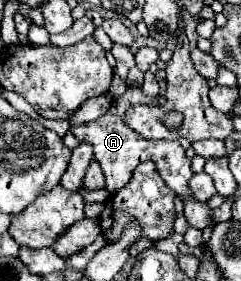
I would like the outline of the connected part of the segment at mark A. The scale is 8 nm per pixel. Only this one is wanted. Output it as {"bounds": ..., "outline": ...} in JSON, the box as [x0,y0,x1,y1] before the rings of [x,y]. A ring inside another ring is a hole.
{"bounds":[71,86,211,230],"outline":[[[131,86],[131,88],[127,88],[127,92],[123,96],[115,98],[111,102],[109,110],[99,120],[89,122],[89,124],[81,124],[81,126],[71,126],[71,132],[77,136],[77,140],[87,140],[93,144],[93,156],[101,164],[101,170],[105,174],[105,188],[111,194],[129,182],[137,164],[151,160],[157,166],[157,172],[163,178],[163,182],[171,190],[175,190],[179,196],[185,198],[185,216],[187,216],[189,226],[195,226],[199,230],[203,230],[205,226],[211,226],[211,210],[205,204],[193,200],[191,192],[187,188],[187,180],[191,178],[193,172],[191,172],[191,160],[187,158],[185,148],[177,140],[145,140],[143,136],[139,136],[135,130],[131,130],[127,126],[125,114],[129,108],[133,108],[137,104],[157,108],[157,106],[161,106],[161,96],[145,96],[139,86]]]}

